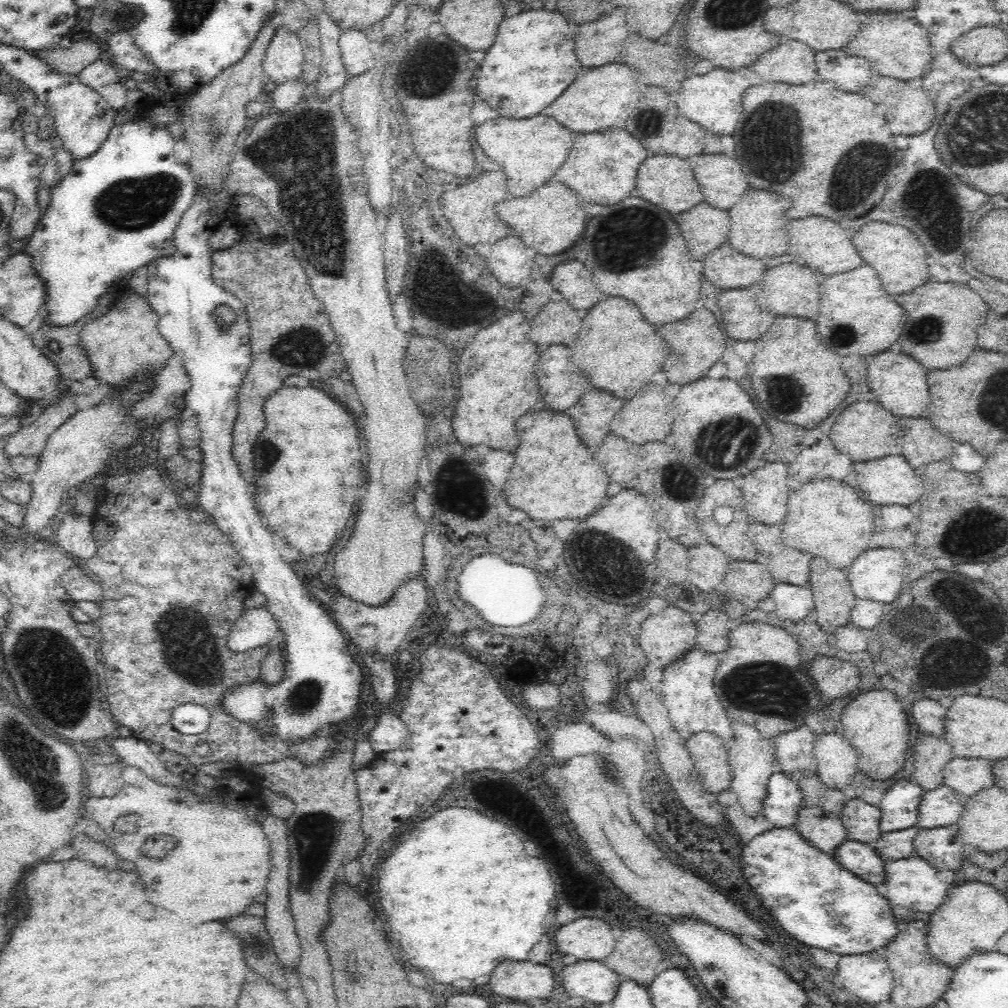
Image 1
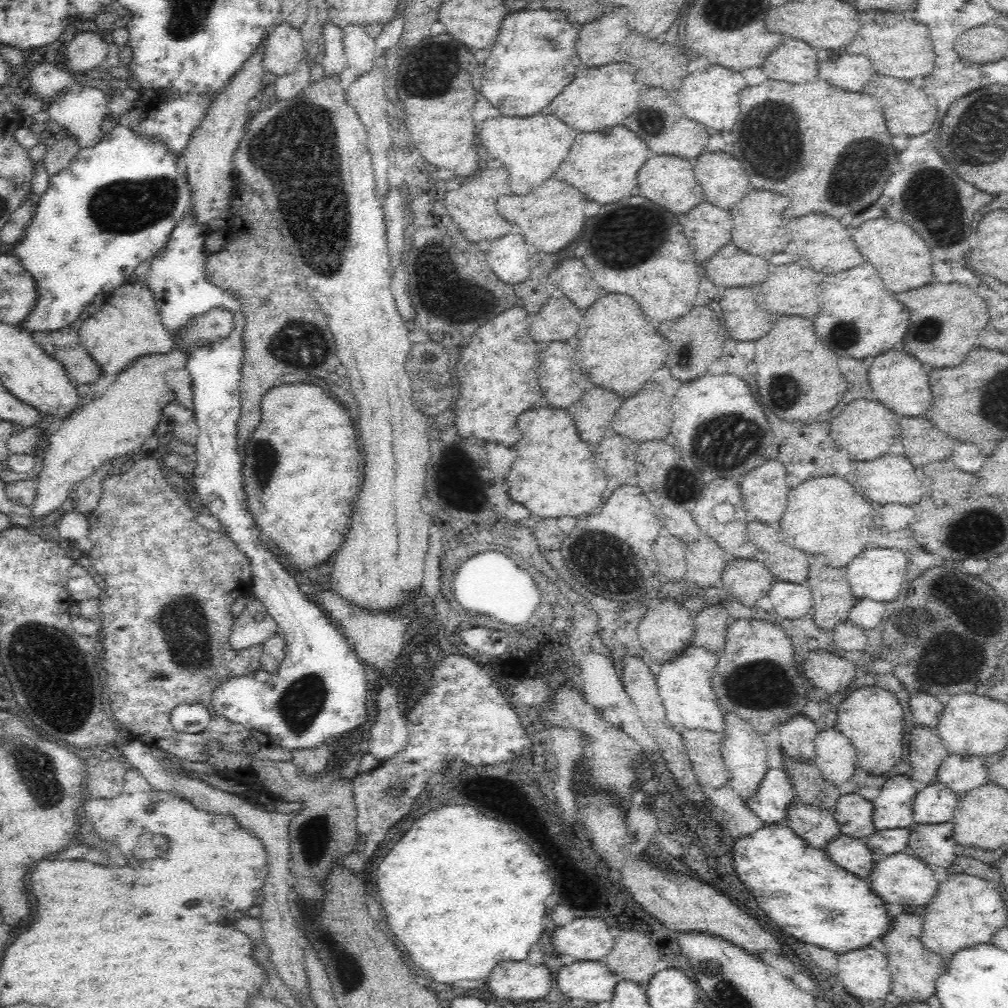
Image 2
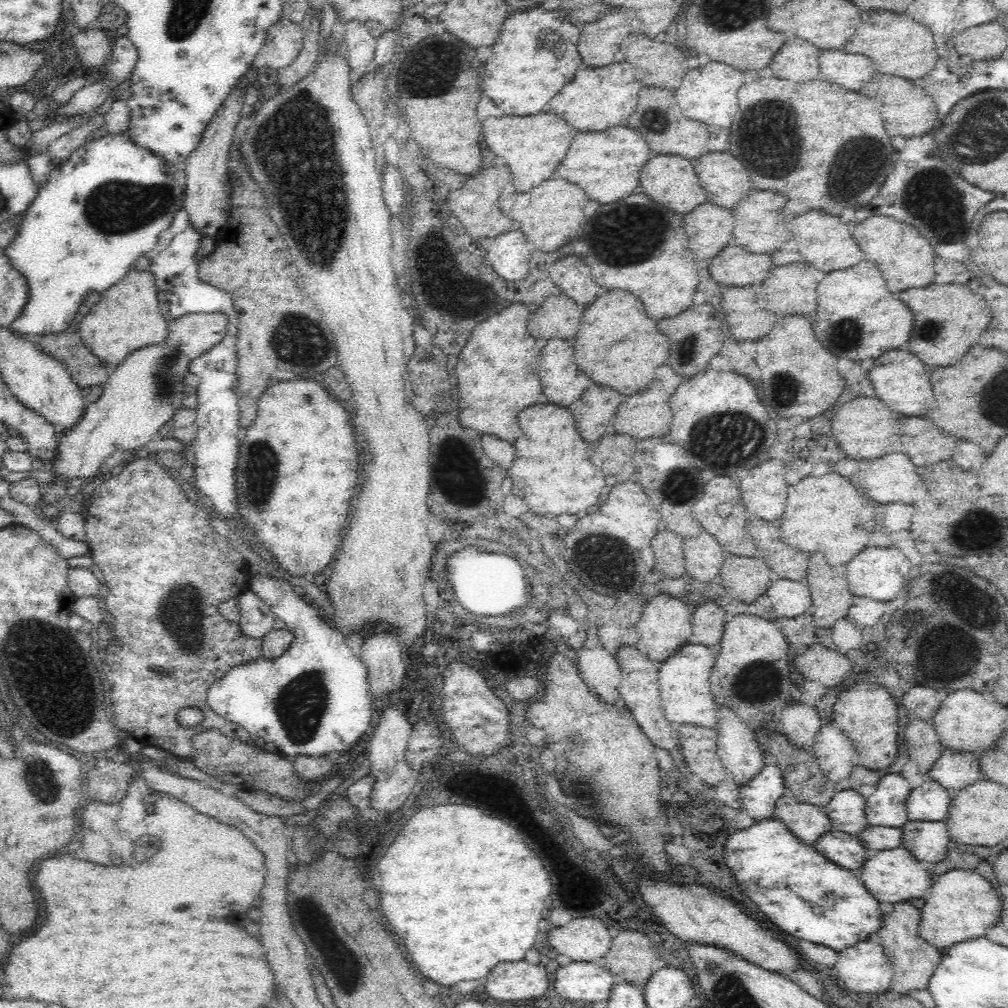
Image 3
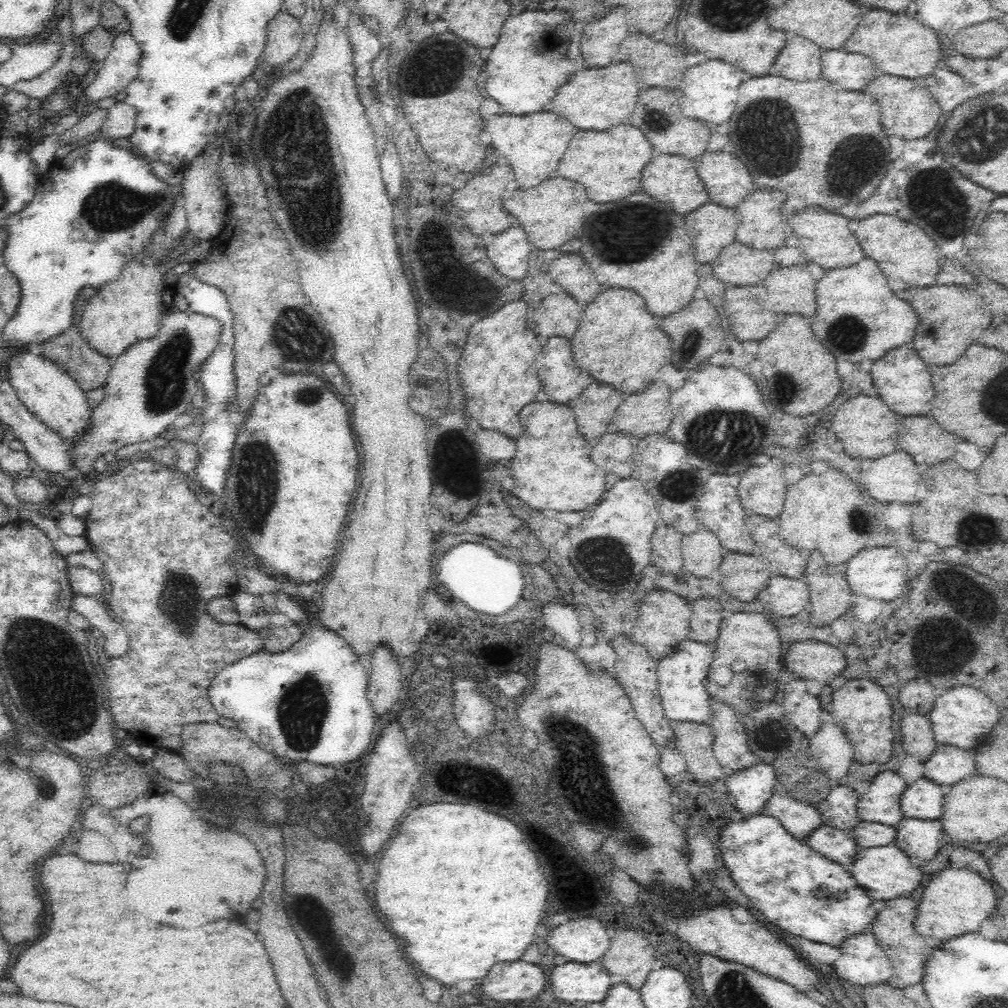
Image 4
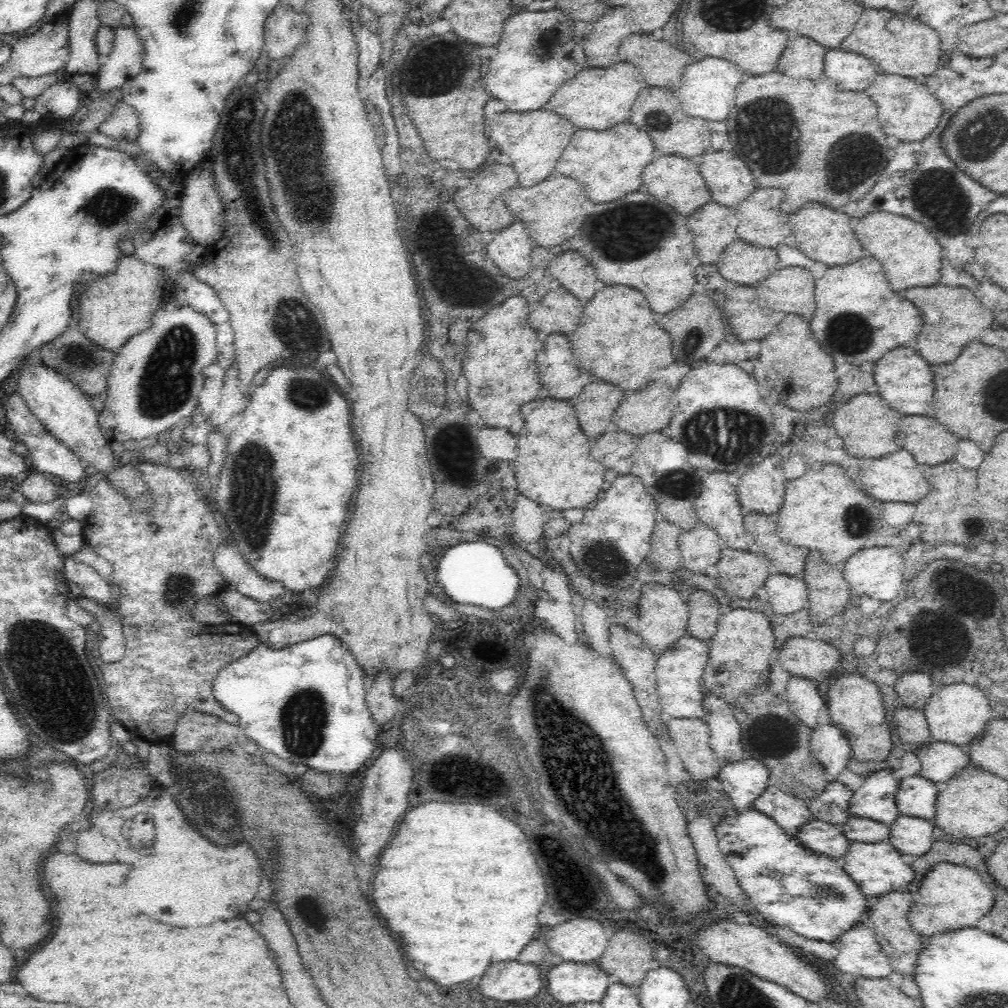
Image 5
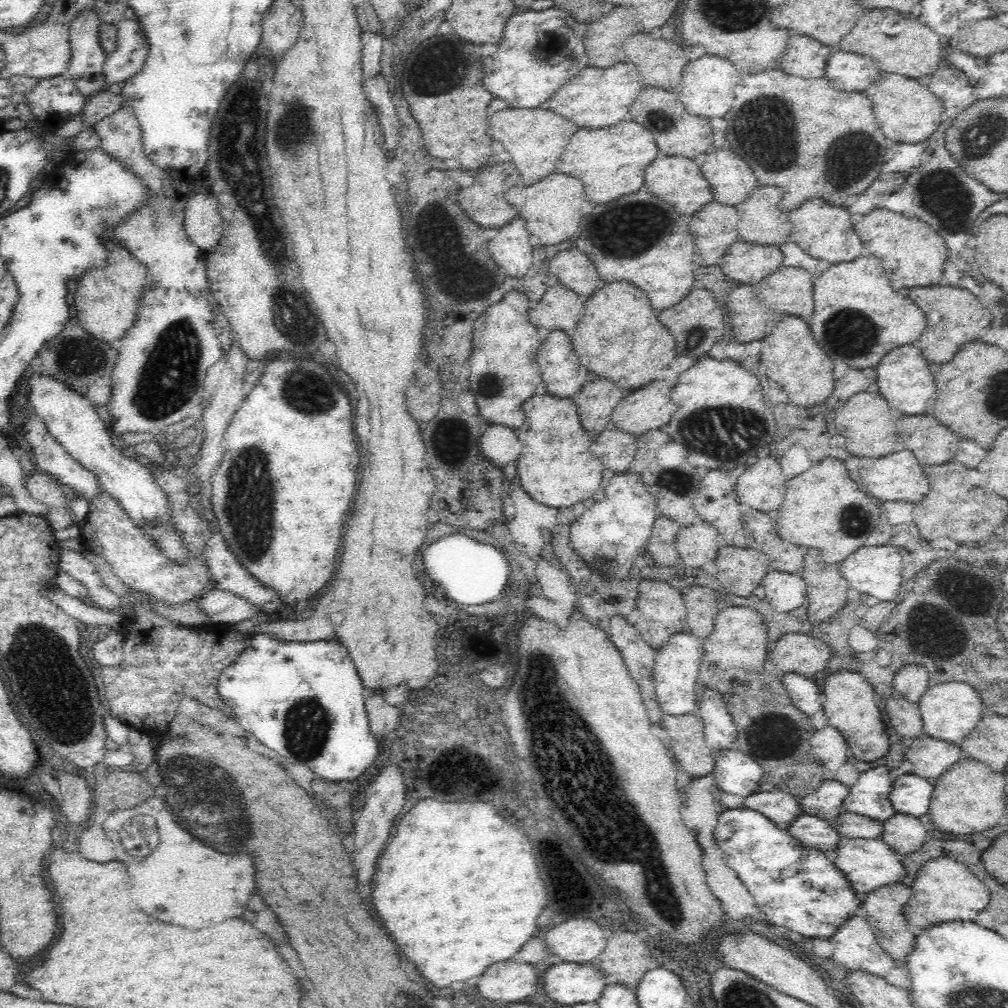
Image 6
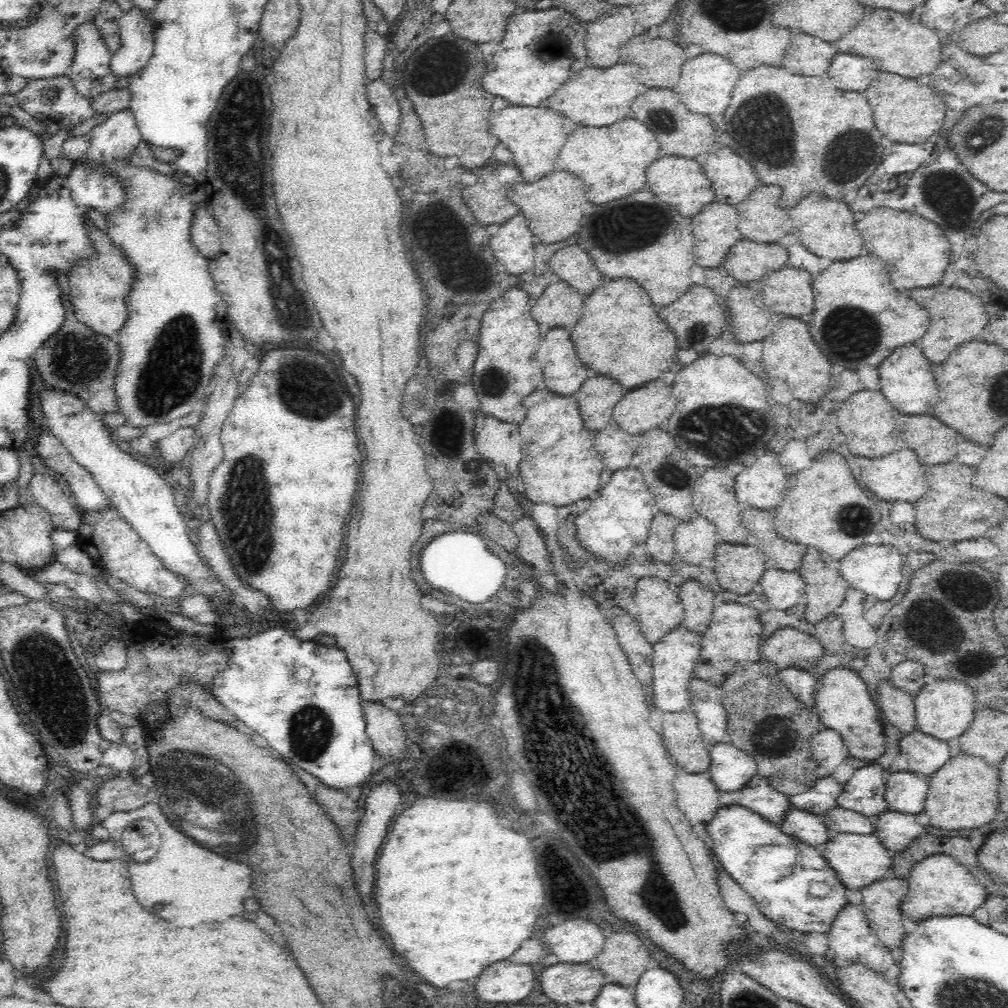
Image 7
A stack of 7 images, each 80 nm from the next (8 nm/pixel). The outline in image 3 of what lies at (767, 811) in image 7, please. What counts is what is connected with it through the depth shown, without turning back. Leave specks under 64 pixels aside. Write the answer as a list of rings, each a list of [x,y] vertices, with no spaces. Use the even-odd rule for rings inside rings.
[[[791,793],[778,799],[776,818],[800,841],[811,847],[814,847],[824,834],[834,830],[823,808],[812,803],[801,803]]]

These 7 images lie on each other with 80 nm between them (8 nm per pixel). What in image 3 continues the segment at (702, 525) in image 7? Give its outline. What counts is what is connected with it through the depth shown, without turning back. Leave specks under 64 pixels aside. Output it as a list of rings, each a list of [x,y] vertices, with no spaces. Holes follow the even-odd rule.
[[[705,530],[697,537],[685,538],[683,553],[686,574],[703,583],[712,583],[719,576],[727,557],[716,538]]]

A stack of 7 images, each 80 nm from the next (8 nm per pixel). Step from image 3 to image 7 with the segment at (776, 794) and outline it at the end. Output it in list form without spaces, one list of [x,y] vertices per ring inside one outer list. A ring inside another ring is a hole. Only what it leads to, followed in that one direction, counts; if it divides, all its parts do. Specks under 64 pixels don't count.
[[[729,741],[709,749],[712,782],[724,792],[741,791],[758,774],[755,760]]]

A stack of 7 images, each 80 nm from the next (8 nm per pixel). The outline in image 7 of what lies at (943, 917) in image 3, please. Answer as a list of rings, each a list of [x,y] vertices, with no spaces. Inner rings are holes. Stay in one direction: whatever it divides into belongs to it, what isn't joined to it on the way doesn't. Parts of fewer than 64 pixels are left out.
[[[943,854],[915,862],[909,872],[907,886],[908,893],[899,904],[901,914],[903,918],[917,923],[932,917],[973,916],[973,912],[983,906],[987,897],[985,888],[975,880],[967,867]]]

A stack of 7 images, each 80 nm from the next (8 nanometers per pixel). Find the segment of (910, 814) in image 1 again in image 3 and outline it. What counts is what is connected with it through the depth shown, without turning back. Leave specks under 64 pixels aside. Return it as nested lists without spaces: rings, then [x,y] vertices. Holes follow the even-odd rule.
[[[901,773],[887,774],[878,781],[876,792],[866,799],[866,819],[870,826],[902,829],[908,822],[908,797],[914,787]]]

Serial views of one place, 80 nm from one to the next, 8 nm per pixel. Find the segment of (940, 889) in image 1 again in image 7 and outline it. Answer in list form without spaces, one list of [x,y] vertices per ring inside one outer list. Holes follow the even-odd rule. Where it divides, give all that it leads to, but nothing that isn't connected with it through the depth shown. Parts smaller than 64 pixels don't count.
[[[835,834],[834,840],[821,849],[823,857],[846,889],[862,891],[876,882],[888,880],[893,875],[892,852],[880,843],[875,836],[859,836],[858,834]]]

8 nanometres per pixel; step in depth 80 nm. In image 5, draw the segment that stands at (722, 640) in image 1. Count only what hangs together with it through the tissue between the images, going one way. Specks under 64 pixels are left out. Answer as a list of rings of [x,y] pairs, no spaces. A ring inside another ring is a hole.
[[[700,590],[685,597],[689,608],[687,636],[708,642],[716,634],[720,618],[720,593]]]

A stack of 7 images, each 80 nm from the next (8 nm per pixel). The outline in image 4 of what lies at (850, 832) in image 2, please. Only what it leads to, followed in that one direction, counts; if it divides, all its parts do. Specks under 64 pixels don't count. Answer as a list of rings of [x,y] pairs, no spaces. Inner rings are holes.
[[[833,783],[830,794],[814,808],[824,825],[850,832],[862,822],[862,817],[858,815],[858,802],[859,794],[850,785]]]

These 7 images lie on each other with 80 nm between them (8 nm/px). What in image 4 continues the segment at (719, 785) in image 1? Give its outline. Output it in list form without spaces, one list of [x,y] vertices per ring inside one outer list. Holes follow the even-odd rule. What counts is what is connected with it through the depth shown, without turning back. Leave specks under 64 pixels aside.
[[[672,722],[677,751],[685,758],[687,769],[696,782],[711,789],[726,774],[713,751],[714,735],[709,724]]]

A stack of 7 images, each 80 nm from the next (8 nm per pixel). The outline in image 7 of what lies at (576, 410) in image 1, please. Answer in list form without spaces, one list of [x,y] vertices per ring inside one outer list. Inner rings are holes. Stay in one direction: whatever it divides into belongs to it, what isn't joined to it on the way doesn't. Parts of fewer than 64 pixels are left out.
[[[596,376],[586,380],[580,392],[574,394],[578,400],[580,416],[584,426],[590,430],[606,428],[616,402],[624,396],[622,386],[610,378]]]

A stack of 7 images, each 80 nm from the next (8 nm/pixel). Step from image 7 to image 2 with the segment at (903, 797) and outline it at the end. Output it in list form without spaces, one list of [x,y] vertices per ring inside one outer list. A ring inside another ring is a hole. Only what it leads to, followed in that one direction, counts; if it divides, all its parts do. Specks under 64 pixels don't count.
[[[940,782],[925,787],[914,797],[915,824],[934,826],[953,821],[958,802],[958,794]]]

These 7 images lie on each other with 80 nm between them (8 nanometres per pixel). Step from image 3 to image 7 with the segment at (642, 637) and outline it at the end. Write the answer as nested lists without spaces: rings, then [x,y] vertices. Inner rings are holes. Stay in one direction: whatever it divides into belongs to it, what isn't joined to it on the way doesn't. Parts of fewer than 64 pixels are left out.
[[[639,572],[633,600],[638,608],[638,625],[652,646],[671,630],[681,627],[685,608],[678,589],[666,581]]]

